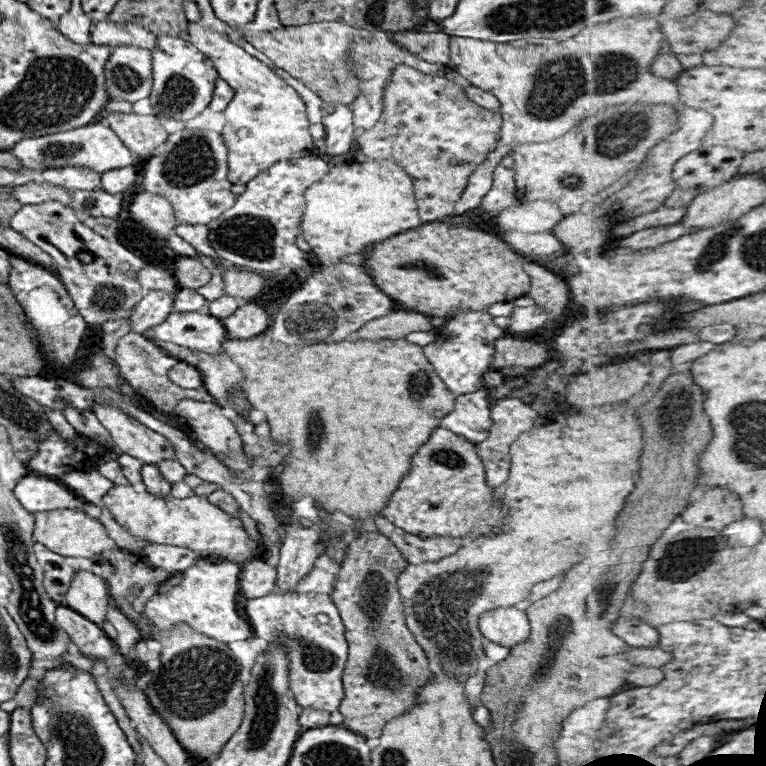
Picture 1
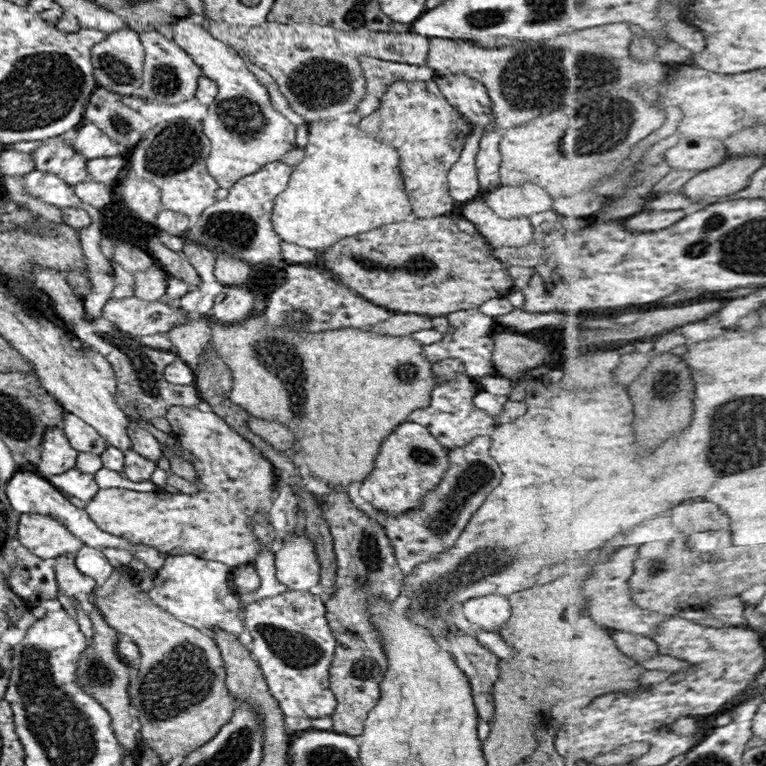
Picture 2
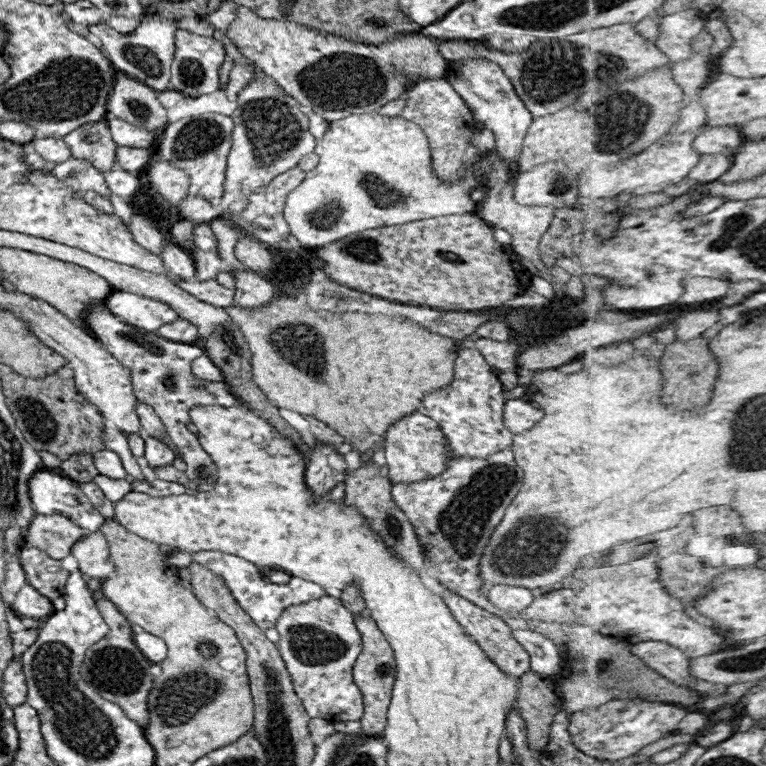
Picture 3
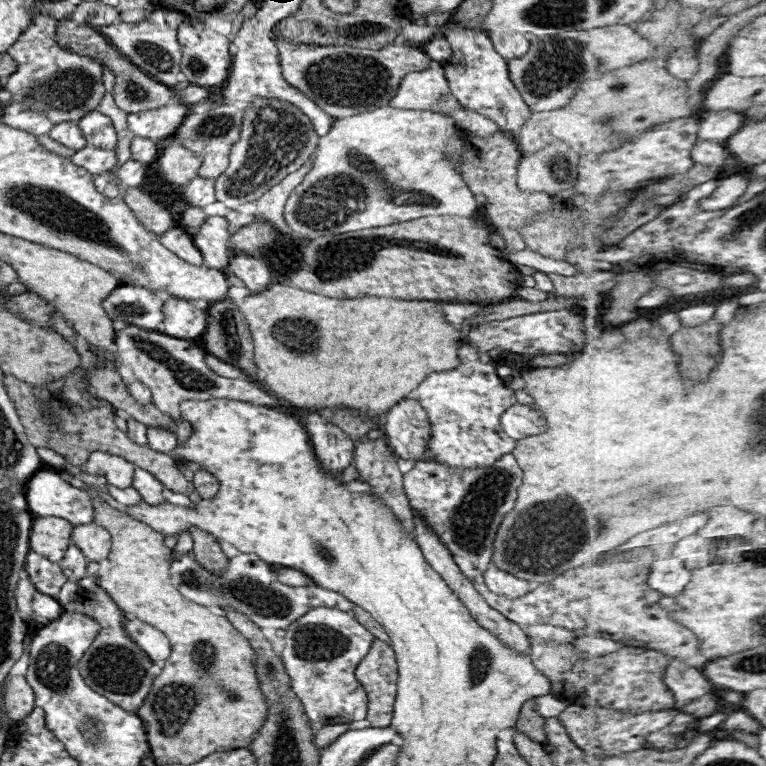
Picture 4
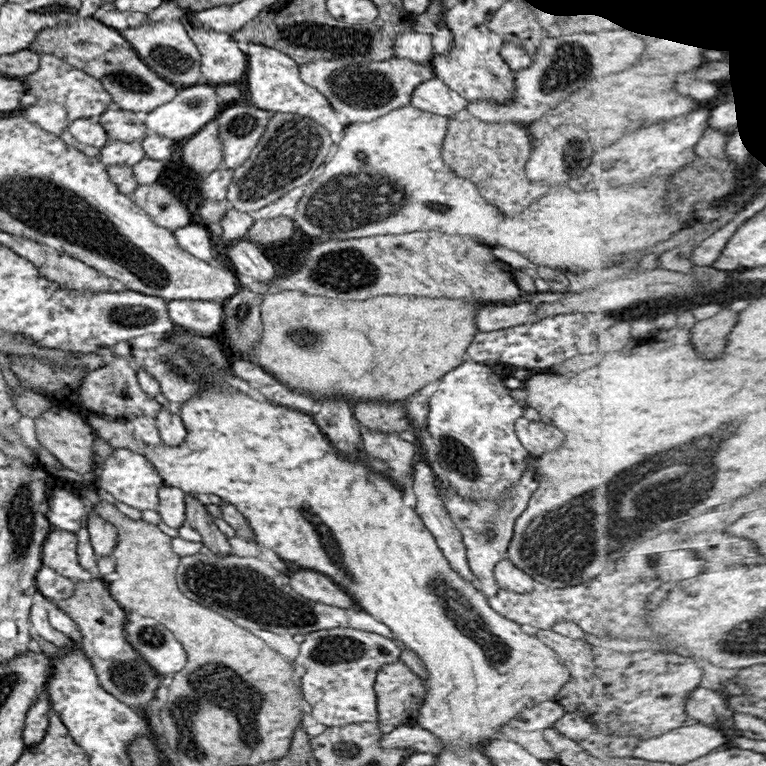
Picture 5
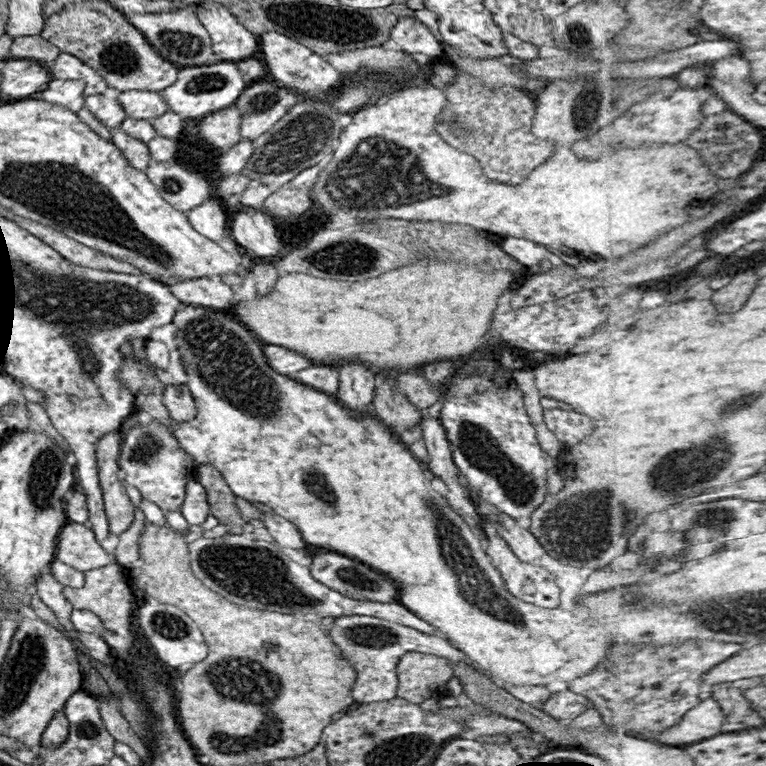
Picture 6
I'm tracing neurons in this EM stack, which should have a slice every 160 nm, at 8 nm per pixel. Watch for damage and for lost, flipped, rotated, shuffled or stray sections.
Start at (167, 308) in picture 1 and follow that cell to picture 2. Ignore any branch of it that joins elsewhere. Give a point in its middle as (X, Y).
(151, 285)

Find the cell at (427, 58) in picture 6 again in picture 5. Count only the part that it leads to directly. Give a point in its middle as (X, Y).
(413, 46)

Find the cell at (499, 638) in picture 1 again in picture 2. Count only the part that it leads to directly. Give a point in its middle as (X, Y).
(489, 613)

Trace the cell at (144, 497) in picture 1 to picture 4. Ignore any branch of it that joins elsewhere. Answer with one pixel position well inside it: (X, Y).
(457, 685)

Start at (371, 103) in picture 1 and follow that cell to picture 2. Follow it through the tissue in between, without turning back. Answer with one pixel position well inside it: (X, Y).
(378, 75)

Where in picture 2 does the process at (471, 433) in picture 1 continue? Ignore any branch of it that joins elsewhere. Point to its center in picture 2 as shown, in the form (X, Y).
(451, 418)

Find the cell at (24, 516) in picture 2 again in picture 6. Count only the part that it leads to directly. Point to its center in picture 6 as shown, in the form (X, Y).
(76, 547)

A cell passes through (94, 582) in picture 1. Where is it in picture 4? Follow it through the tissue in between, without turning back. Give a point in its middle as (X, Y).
(94, 543)

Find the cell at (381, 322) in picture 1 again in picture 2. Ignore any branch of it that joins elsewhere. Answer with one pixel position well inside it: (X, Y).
(401, 325)

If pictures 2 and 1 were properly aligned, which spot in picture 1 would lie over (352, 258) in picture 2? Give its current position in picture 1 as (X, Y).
(371, 258)

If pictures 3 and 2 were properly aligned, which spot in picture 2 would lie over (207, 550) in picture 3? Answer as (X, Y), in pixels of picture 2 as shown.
(188, 550)

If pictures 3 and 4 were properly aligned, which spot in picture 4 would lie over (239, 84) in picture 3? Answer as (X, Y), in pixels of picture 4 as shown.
(239, 84)

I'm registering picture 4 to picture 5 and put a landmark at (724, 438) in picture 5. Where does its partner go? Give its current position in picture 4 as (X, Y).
(714, 432)

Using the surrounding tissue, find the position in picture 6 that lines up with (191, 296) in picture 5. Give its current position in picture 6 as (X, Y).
(201, 284)

